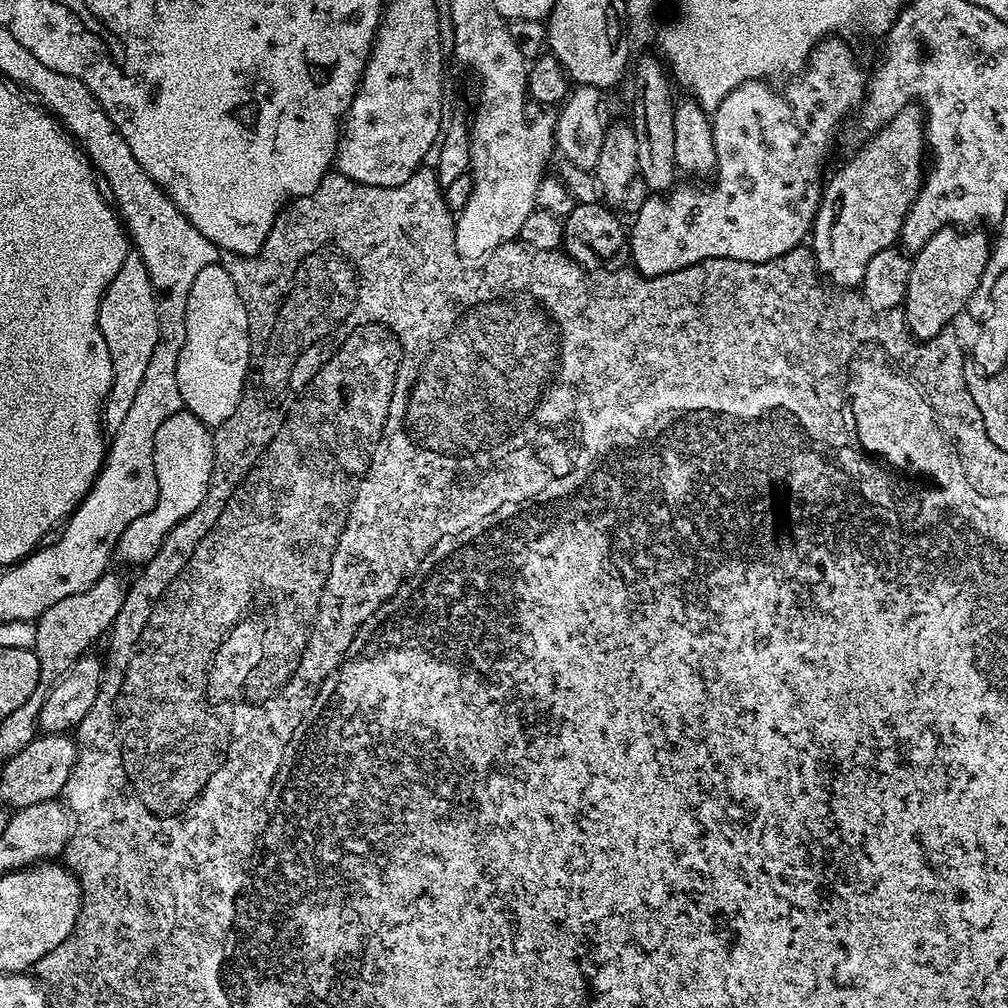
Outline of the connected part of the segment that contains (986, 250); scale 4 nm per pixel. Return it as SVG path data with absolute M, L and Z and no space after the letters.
M952 226L940 228L930 242L911 257L902 311L917 341L930 340L947 329L951 320L965 311L965 304L978 289L990 253L990 236L976 231L980 230L957 230Z

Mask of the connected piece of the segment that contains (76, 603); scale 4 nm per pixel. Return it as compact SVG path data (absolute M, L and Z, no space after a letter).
M115 570L101 574L98 582L78 594L70 594L70 598L62 598L62 602L54 602L50 610L43 612L35 621L36 644L34 651L40 660L40 683L48 686L64 673L88 651L87 648L111 629L118 618L118 610L122 610L122 602L126 602L129 581L123 580Z

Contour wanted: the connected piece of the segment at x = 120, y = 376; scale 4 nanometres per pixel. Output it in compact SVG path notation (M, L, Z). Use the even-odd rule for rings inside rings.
M139 263L124 264L122 270L114 274L114 282L110 282L110 286L100 300L98 326L102 330L102 338L106 338L106 350L110 350L110 362L112 363L112 385L104 400L102 424L109 433L114 433L118 430L118 426L122 426L130 405L137 397L138 386L142 383L146 368L150 366L150 354L154 354L154 350L160 345L160 315L156 309L156 291L150 274Z

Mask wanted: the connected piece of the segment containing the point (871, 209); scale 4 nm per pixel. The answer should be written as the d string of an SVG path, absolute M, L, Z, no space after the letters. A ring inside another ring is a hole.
M909 106L903 108L898 114L894 114L892 119L875 133L876 136L873 140L868 140L852 157L848 160L848 165L837 174L836 177L829 179L823 185L822 195L820 198L820 205L816 211L816 218L812 224L810 233L810 251L813 258L816 259L816 266L821 277L827 278L828 276L833 285L845 290L856 290L863 285L864 271L866 270L866 262L870 262L870 258L874 258L874 254L878 254L882 250L893 247L900 239L900 231L904 225L904 220L908 217L908 211L912 209L912 203L916 200L917 194L920 193L920 186L924 183L924 174L926 171L926 137L924 134L924 119L923 111L919 107Z

